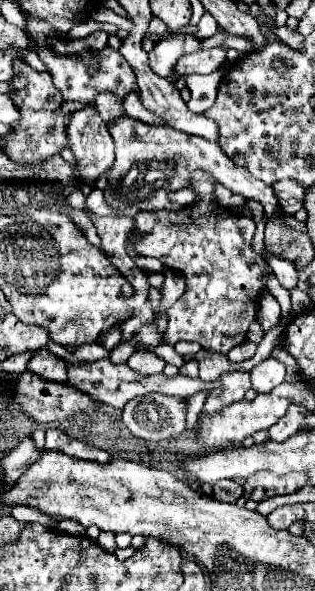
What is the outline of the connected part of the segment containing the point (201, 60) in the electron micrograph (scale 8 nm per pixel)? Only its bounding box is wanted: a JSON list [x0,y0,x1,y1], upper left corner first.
[174,48,226,74]

